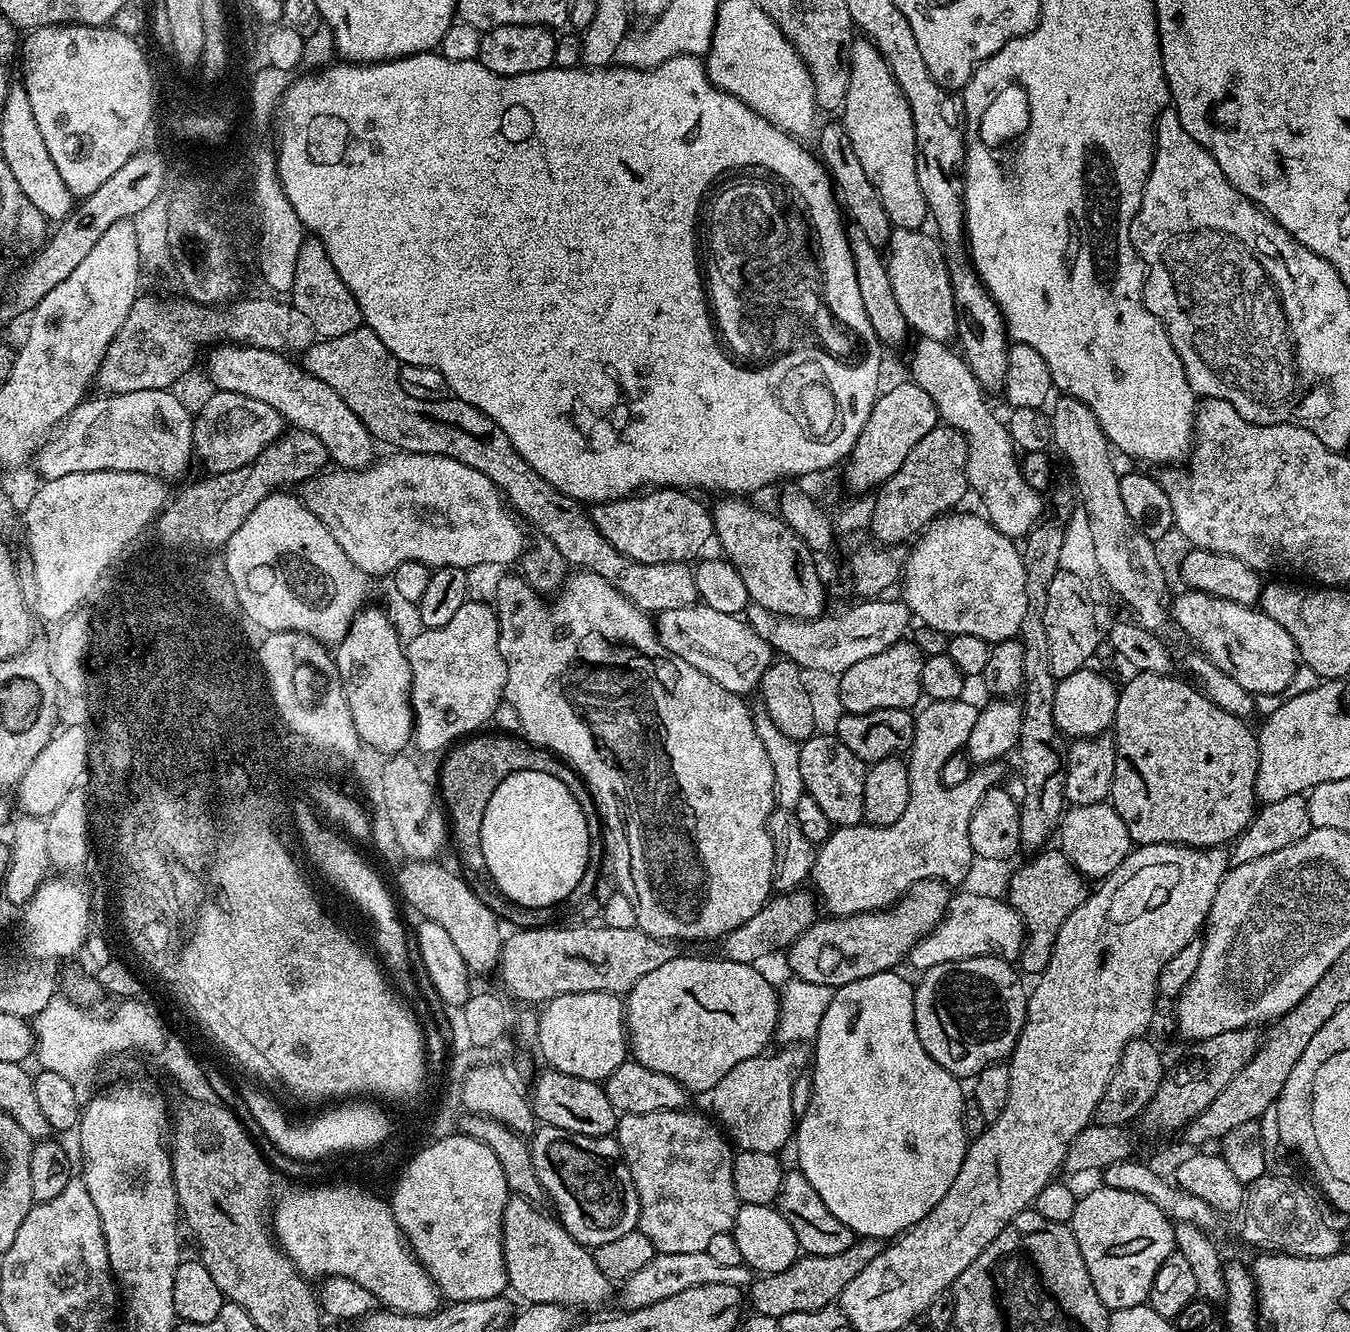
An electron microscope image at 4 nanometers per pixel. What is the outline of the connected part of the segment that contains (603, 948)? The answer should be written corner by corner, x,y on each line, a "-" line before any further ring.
580,924
577,928
548,928
549,926
539,926
537,928
521,928
513,931
513,936
509,935
504,941
502,950
500,951
500,962
498,965
498,977
504,983
503,991
509,997
513,996
516,1000
525,1000
524,1004
528,1006
540,1006
545,1002
558,998
562,994
582,994
583,992
615,992
617,994
626,994
638,982
638,978
642,978
645,974
650,974
650,970
658,970
658,966
670,962
678,954
678,948
675,943
659,940
658,938
650,938
650,934
646,934
642,929
635,927
632,929
614,929
607,926
599,926
600,928
587,928
586,925

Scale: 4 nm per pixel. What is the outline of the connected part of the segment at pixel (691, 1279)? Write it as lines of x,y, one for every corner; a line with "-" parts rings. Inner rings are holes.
695,1252
694,1254
666,1254
659,1253
638,1274
623,1281
620,1292
620,1300
624,1303
625,1309
645,1308
654,1302
662,1302
670,1298
670,1294
682,1294
682,1290
690,1290
690,1286
714,1286
725,1284
734,1286
741,1290
747,1289
752,1283
754,1273
747,1264
741,1263
738,1266
721,1266
715,1258
710,1258
708,1252

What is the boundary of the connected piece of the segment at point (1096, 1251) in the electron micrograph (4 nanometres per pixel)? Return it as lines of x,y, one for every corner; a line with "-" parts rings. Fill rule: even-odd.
1097,1186
1093,1192
1077,1199
1070,1227
1078,1242
1078,1250
1082,1250
1082,1262
1086,1262
1090,1282
1094,1282
1098,1298
1102,1298
1108,1309
1117,1312
1123,1308
1148,1303
1154,1274
1158,1274
1158,1266
1162,1266
1162,1262
1170,1258
1176,1247
1173,1221
1166,1214
1162,1214
1162,1210
1158,1210
1158,1206
1150,1202
1150,1198
1142,1198
1142,1194
1134,1194
1130,1190

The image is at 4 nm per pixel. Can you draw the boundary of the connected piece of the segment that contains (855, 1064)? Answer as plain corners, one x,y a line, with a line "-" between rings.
899,971
883,972
882,974
870,974
870,978
858,978
858,982
850,982
846,986
835,989
832,993
830,1006
826,1006
826,1014
822,1014
820,1029
814,1041
816,1047
816,1065
810,1071
812,1093
806,1110
798,1117
798,1123
794,1129
794,1145
796,1144
796,1160
799,1171
814,1186
818,1198
826,1202
830,1214
856,1233
857,1237
870,1240
891,1241
893,1238
913,1228
922,1218
946,1198
946,1190
950,1190
954,1178
958,1178
958,1170
964,1161
964,1155
970,1143
964,1127
962,1126
962,1114
964,1113
964,1101
966,1093
960,1089
961,1081
950,1074
930,1054
926,1054
926,1046
918,1038
918,1030
914,1022
914,998
916,989
913,981
899,976

